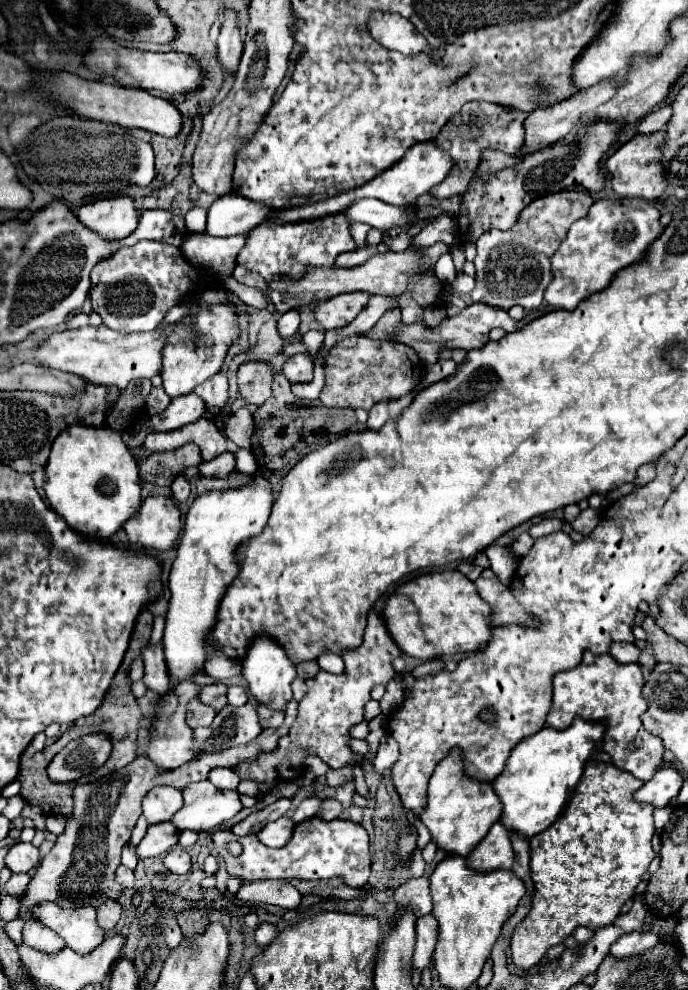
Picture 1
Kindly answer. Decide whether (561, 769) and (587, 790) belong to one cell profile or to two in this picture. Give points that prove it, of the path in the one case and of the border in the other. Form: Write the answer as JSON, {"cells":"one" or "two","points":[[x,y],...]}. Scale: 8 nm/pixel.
{"cells":"two","points":[[558,818],[561,812],[563,812],[563,808],[569,803],[572,793],[575,792],[575,788],[582,778],[585,764],[591,760]]}

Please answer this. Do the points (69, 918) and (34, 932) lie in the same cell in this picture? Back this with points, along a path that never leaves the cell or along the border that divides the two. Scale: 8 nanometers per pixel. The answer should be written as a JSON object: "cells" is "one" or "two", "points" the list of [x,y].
{"cells":"two","points":[[33,920],[38,920],[40,923],[46,925],[46,927],[52,929],[52,931],[55,931],[64,940],[65,946]]}

